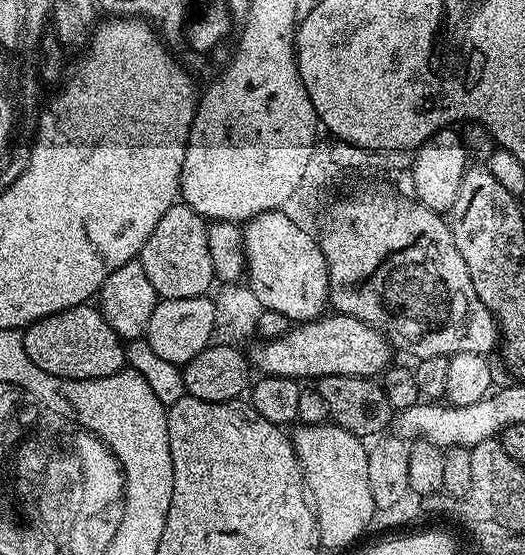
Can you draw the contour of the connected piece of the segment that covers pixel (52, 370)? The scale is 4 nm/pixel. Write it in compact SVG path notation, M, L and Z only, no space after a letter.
M88 303L68 308L59 314L51 314L42 320L36 320L24 329L23 346L27 350L27 358L31 358L31 362L35 362L35 366L39 366L39 370L47 370L47 374L55 374L55 378L64 380L107 378L126 367L126 345L117 332L111 330L111 326L103 318L100 307L90 306Z

